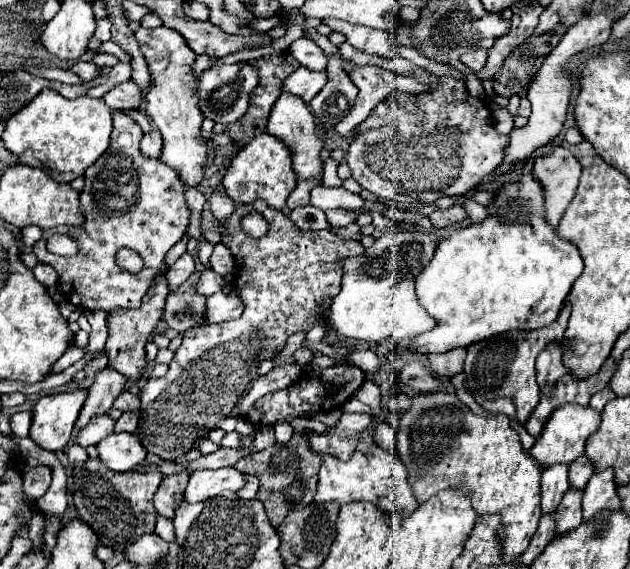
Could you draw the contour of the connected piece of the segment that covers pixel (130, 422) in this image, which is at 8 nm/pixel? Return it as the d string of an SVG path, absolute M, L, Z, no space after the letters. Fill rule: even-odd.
M123 413L115 421L115 433L135 433L137 431L137 415L135 413Z

